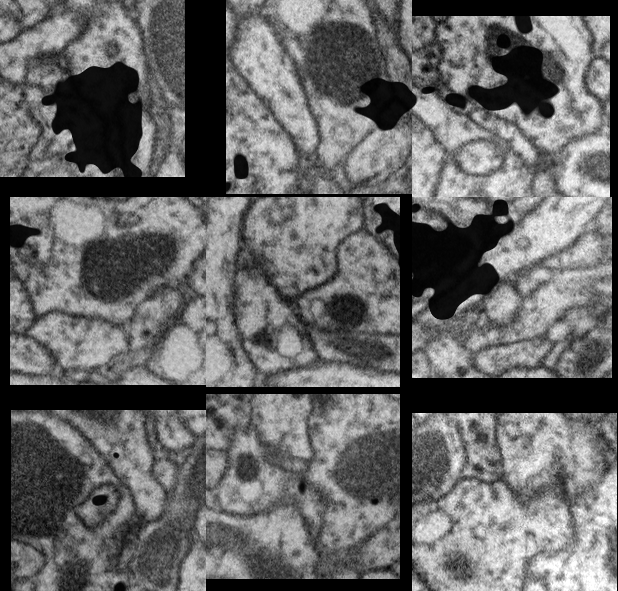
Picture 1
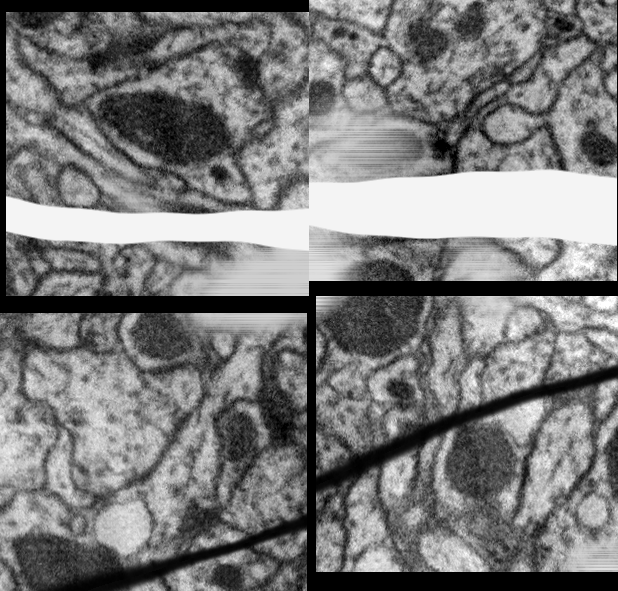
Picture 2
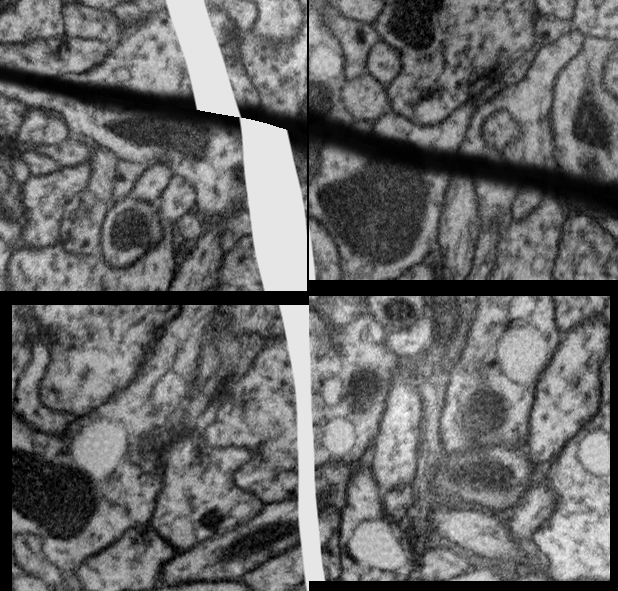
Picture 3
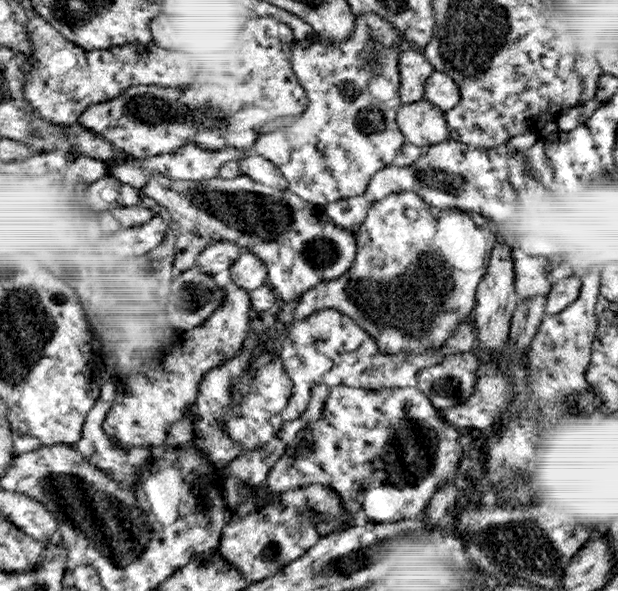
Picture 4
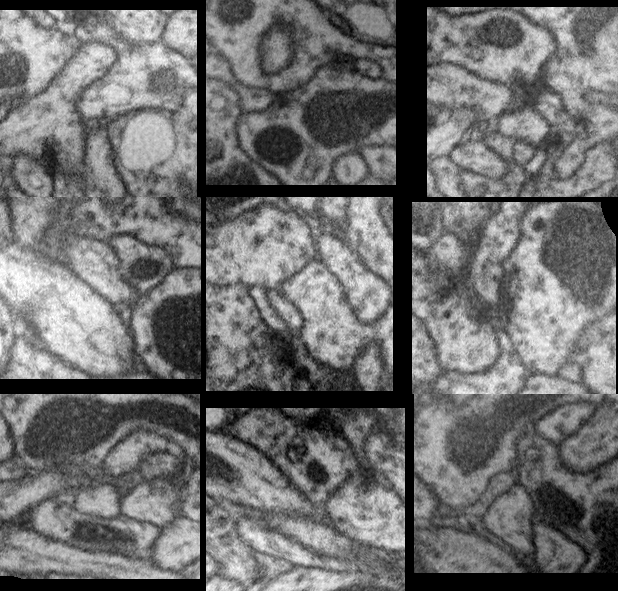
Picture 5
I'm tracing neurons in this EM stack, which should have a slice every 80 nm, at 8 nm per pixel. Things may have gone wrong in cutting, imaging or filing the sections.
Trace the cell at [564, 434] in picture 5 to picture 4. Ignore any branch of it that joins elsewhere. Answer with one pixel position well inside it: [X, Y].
[33, 517]

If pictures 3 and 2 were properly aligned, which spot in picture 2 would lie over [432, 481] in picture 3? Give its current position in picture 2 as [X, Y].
[435, 517]

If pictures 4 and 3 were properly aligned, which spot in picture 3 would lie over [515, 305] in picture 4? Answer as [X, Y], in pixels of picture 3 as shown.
[485, 206]

